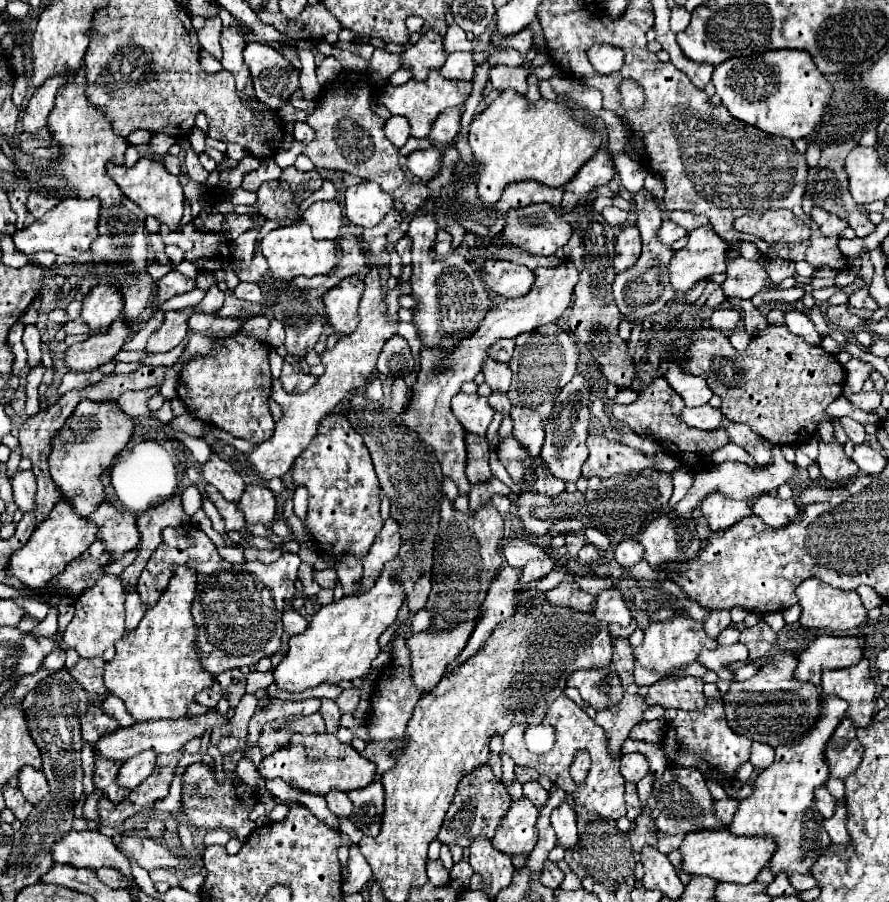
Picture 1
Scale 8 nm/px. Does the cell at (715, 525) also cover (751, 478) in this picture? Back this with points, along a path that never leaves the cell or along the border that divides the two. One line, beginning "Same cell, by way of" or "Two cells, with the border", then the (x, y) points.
Two cells, with the border (700, 506), (701, 502), (711, 492), (716, 491), (722, 492), (724, 495), (730, 497), (730, 499), (746, 500), (751, 502)

